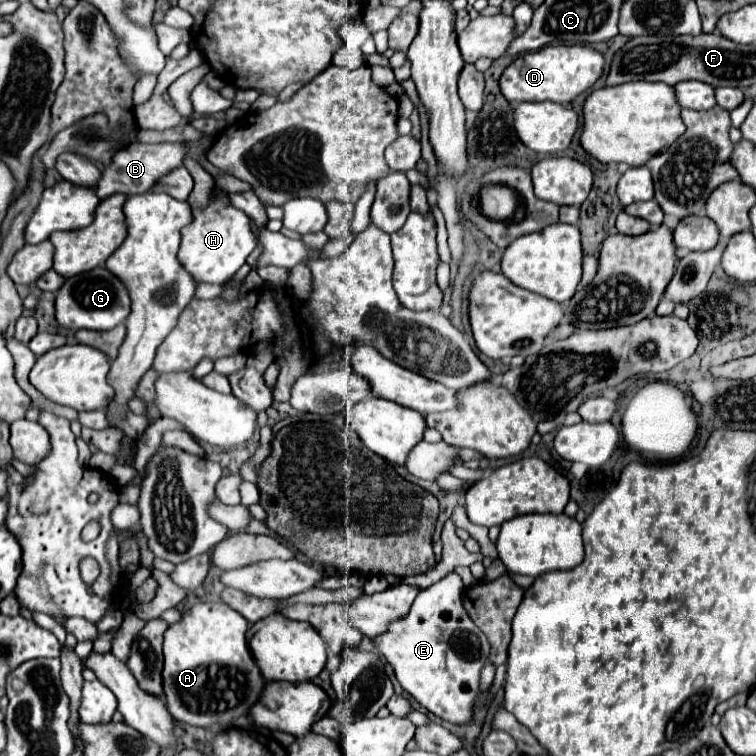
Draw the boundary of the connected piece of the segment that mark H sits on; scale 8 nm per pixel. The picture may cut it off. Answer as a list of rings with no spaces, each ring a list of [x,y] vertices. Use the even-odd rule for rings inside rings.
[[[213,188],[213,198],[209,200],[209,206],[193,210],[193,220],[183,228],[179,260],[191,272],[197,284],[223,284],[235,276],[235,272],[245,264],[255,246],[257,238],[251,232],[249,216],[241,210],[235,210],[225,192],[217,194],[217,188]]]

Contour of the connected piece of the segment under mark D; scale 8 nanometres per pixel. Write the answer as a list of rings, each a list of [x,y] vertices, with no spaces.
[[[545,46],[537,52],[517,56],[501,74],[499,88],[513,102],[559,102],[569,104],[575,96],[589,90],[603,72],[603,56],[589,46]]]

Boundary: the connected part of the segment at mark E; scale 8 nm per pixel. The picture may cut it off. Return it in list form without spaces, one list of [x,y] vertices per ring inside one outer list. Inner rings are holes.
[[[457,572],[419,592],[411,612],[391,622],[389,632],[375,638],[379,654],[393,666],[403,690],[407,690],[425,710],[451,722],[471,724],[473,708],[479,704],[481,668],[489,656],[487,636],[473,624],[463,608],[463,582]]]

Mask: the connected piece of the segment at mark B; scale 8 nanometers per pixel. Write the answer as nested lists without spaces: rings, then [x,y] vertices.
[[[161,142],[161,144],[133,144],[125,150],[119,150],[113,158],[113,164],[103,170],[103,176],[97,184],[97,196],[109,198],[111,194],[143,194],[153,188],[153,184],[165,174],[183,164],[187,156],[187,144],[183,142]]]

